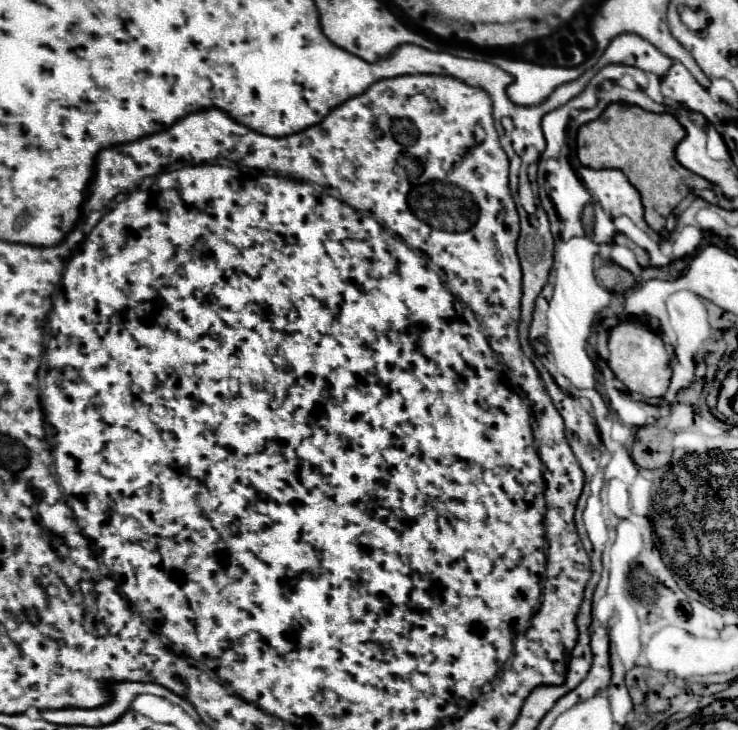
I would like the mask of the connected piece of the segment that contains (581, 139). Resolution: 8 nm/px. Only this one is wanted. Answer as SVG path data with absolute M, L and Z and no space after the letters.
M612 103L606 107L606 111L600 115L600 119L590 121L586 125L582 125L578 129L578 159L582 165L592 167L592 169L620 169L630 183L638 189L640 197L642 197L642 205L644 205L644 219L646 223L656 229L662 231L662 227L666 225L666 219L670 217L670 213L674 211L674 207L686 197L686 193L698 189L714 189L714 185L702 177L698 177L696 173L688 171L686 167L682 167L676 157L676 145L686 137L686 129L668 113L650 113L644 111L642 107L636 105L626 105L626 103Z

